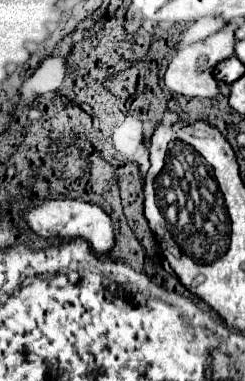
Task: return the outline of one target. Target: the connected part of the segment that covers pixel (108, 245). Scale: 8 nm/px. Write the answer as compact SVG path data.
M41 200L35 204L33 210L25 212L25 220L41 238L61 238L61 240L83 238L99 256L109 256L115 246L113 222L109 214L95 204L87 204L79 200Z

